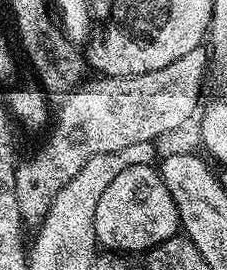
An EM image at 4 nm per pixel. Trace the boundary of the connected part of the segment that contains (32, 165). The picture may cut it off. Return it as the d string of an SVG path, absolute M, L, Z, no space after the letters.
M205 46L192 49L192 53L184 53L184 57L180 57L177 61L172 61L172 65L164 65L164 69L152 69L152 73L140 73L139 75L129 75L128 77L94 77L94 80L83 82L74 88L61 100L62 108L57 108L56 114L52 119L52 126L49 128L46 140L31 153L30 156L23 158L16 169L16 197L20 201L20 213L22 214L22 222L26 225L37 225L41 223L46 215L46 210L52 205L52 201L56 197L56 193L60 193L60 189L64 189L64 185L68 185L68 181L72 181L72 177L76 177L76 173L80 173L80 169L84 169L84 165L88 165L88 161L92 161L94 155L117 156L120 149L124 149L128 145L140 145L141 143L154 143L158 141L161 135L170 135L173 131L178 131L190 118L199 110L198 98L202 95L202 86L206 83L206 71L211 66L211 56L208 54Z

